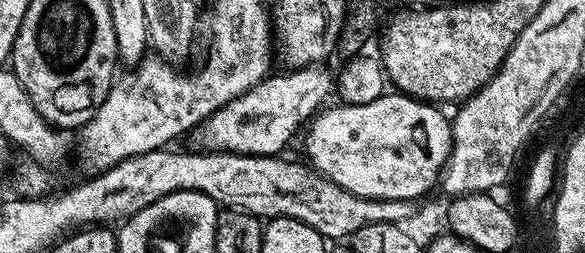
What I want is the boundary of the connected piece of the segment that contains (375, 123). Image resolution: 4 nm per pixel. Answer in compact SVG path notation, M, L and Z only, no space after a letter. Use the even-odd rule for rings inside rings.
M384 93L377 97L377 99L371 101L370 104L344 104L336 105L330 111L328 109L322 110L320 114L316 116L308 124L307 130L309 132L305 135L305 155L304 158L308 160L314 171L318 171L319 174L324 175L326 179L330 179L335 185L339 185L343 189L347 189L347 193L355 193L359 197L367 197L368 199L376 199L378 201L414 201L420 195L428 193L432 187L438 186L441 178L442 171L445 170L445 161L449 158L451 149L453 148L453 128L450 120L445 119L445 115L440 106L434 105L428 101L422 101L413 98L411 95L402 95L400 93Z

